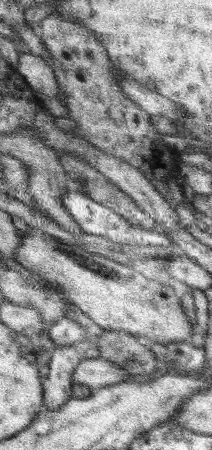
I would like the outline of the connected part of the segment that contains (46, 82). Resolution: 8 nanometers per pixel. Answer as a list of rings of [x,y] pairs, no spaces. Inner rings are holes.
[[[21,49],[17,66],[18,72],[34,91],[46,94],[46,96],[61,96],[55,70],[42,59],[41,56]]]

